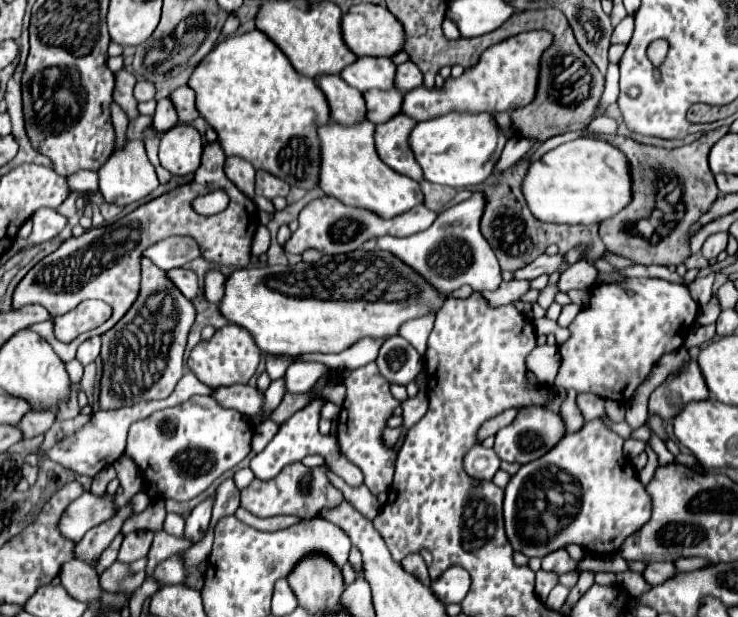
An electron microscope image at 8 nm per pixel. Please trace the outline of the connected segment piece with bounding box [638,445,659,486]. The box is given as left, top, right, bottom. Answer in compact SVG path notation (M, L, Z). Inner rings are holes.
M647 445L645 452L648 455L648 462L646 466L638 472L638 478L644 486L646 486L653 478L653 475L659 466L658 457L654 454L655 452L653 452L650 445Z

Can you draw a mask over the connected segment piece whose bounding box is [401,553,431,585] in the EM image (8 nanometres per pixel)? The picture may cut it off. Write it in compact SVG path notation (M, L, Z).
M419 553L405 557L405 559L401 561L401 567L403 567L405 571L409 571L411 575L415 575L423 585L429 585L429 583L431 583L431 577L429 577L429 573L427 573L427 565L425 565L425 561L423 561L423 557L421 557Z

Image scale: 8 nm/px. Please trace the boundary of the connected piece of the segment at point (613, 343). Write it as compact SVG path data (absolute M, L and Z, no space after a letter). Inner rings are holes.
M621 279L595 285L589 305L569 325L571 337L559 345L561 367L555 385L629 403L655 363L665 353L683 347L697 311L699 305L691 299L689 289L665 279ZM629 289L635 291L635 297L627 295Z

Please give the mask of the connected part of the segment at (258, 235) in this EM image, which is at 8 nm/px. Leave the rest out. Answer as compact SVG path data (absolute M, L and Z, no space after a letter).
M259 225L257 227L257 231L255 231L255 237L253 237L253 255L261 255L261 253L265 253L267 251L267 247L269 247L269 229L265 227L265 225Z

